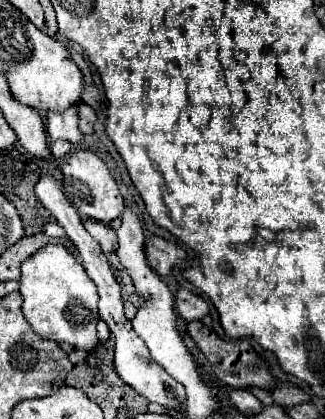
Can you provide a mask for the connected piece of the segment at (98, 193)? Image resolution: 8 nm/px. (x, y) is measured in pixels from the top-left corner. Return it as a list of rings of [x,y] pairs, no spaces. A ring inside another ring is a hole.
[[[76,150],[70,156],[66,156],[66,160],[60,164],[62,174],[64,174],[64,192],[68,194],[68,198],[72,200],[72,204],[76,206],[78,214],[82,218],[94,218],[98,222],[108,224],[110,220],[118,218],[122,214],[122,210],[126,208],[124,198],[108,170],[108,166],[104,164],[104,160],[100,160],[94,152],[90,150]]]

